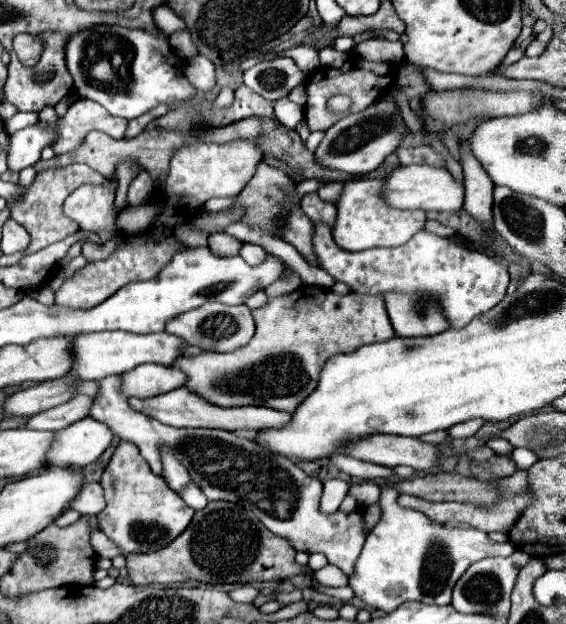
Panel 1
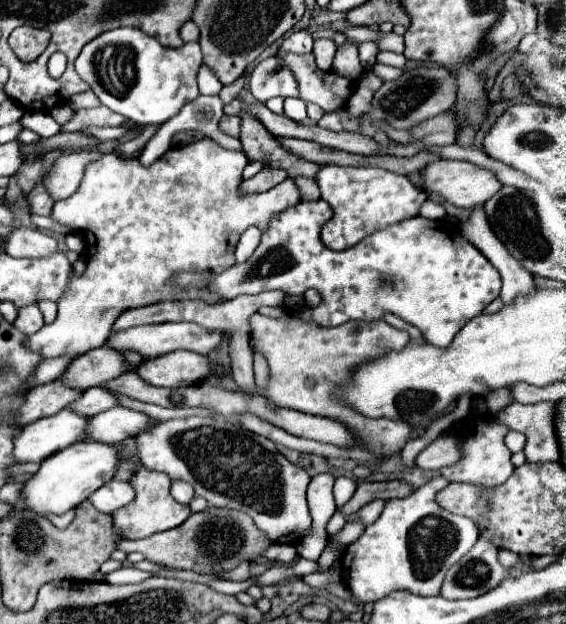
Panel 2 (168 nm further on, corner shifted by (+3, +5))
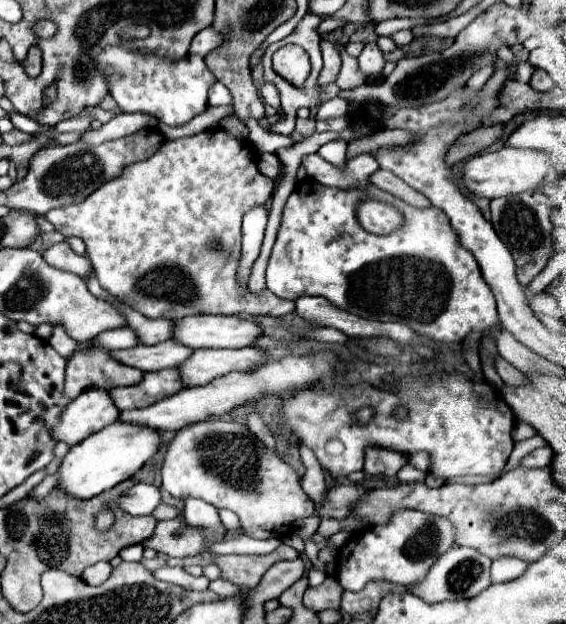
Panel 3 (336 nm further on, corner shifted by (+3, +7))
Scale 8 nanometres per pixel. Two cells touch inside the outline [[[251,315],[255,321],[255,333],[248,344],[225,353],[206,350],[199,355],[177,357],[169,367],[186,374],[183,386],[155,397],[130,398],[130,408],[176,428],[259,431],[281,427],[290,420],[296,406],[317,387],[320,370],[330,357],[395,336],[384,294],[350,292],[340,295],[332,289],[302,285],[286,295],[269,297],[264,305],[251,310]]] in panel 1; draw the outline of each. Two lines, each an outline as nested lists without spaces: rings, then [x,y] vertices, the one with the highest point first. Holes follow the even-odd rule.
[[[302,285],[286,295],[269,297],[264,305],[251,310],[251,315],[255,321],[255,333],[248,344],[225,353],[206,350],[199,355],[177,357],[170,364],[169,367],[186,374],[183,384],[185,389],[199,395],[207,403],[216,407],[253,405],[292,414],[296,406],[317,387],[320,370],[330,357],[352,352],[361,345],[391,339],[395,336],[386,311],[384,294],[350,292],[340,295],[332,289]]]
[[[185,387],[172,389],[167,393],[161,393],[155,397],[146,399],[130,398],[128,405],[133,411],[148,415],[152,419],[157,419],[161,423],[171,425],[176,428],[208,428],[221,429],[224,431],[259,431],[259,429],[281,427],[291,418],[291,413],[275,411],[269,407],[258,407],[248,405],[244,407],[216,407],[207,403],[205,399],[199,397]]]

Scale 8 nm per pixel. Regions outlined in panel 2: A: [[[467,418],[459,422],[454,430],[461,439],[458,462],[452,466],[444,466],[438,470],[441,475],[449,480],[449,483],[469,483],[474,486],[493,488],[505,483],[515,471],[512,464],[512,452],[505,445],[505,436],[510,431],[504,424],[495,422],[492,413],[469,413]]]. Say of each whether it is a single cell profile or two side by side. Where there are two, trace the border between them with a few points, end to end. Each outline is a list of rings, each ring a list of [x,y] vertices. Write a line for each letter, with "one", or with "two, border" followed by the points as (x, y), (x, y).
A: one

